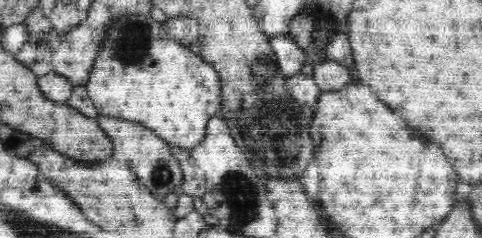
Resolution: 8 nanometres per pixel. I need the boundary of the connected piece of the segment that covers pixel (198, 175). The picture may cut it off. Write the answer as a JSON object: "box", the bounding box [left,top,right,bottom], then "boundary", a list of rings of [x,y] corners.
{"box":[172,146,207,197],"boundary":[[[172,146],[173,155],[178,159],[183,174],[183,185],[181,193],[191,197],[203,197],[207,192],[206,177],[204,171],[199,169],[197,162],[191,155],[191,149]]]}

